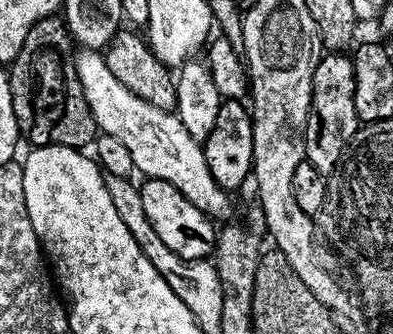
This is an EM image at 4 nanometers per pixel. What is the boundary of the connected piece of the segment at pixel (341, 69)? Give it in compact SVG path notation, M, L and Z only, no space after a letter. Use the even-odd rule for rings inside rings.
M331 51L323 55L314 66L314 77L312 78L312 102L310 103L310 113L306 119L306 155L304 159L316 170L321 176L329 176L335 166L340 163L342 156L346 152L346 147L350 144L360 127L360 121L356 114L356 102L354 101L354 91L356 82L354 81L354 61L349 55L341 51Z

